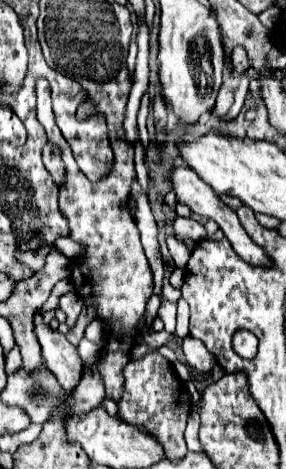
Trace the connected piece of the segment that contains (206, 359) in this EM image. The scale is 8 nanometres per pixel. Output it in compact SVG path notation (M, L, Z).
M189 336L183 338L183 352L187 364L199 372L209 372L217 364L215 356L205 348L205 344L201 344L201 340L189 340Z

